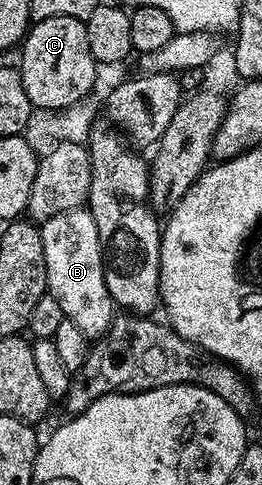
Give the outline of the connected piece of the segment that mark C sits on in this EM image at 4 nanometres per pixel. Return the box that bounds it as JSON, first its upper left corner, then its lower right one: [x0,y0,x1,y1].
[17,17,96,112]

